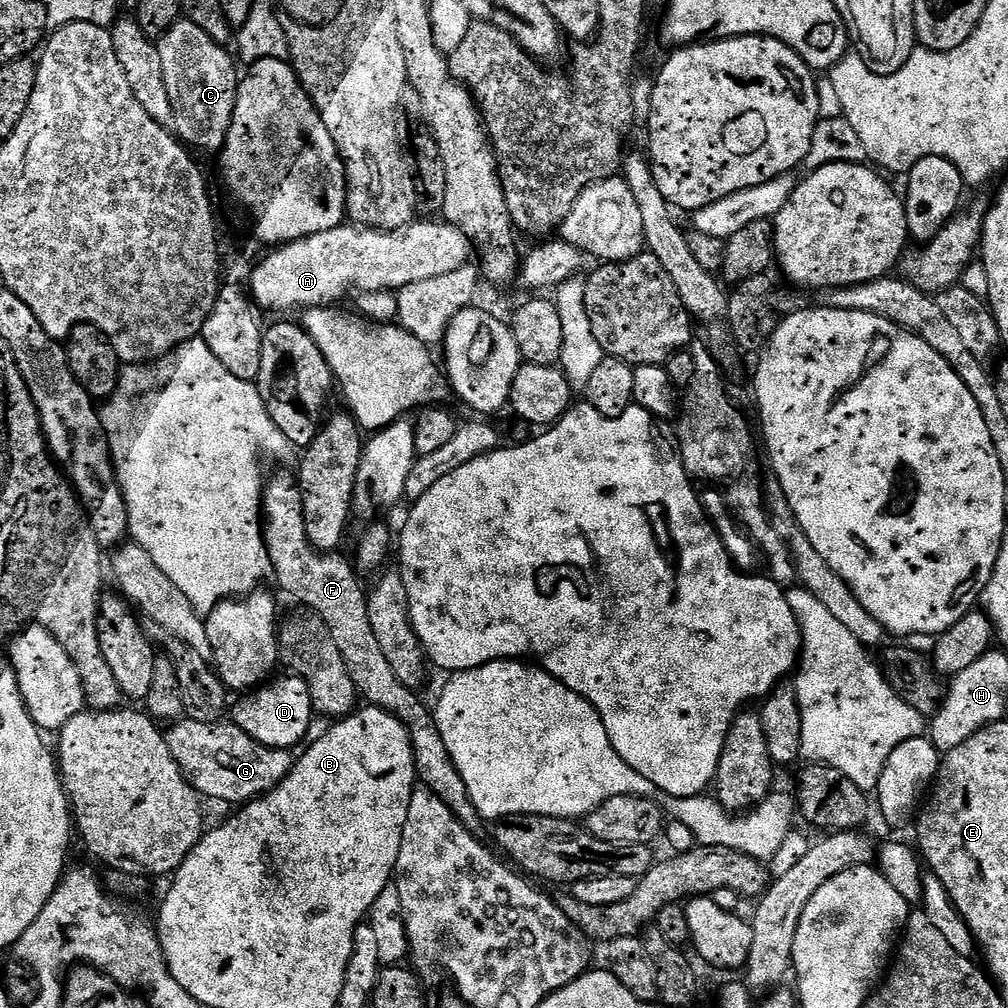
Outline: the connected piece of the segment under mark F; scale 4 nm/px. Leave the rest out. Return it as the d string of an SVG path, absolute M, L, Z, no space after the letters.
M288 472L277 480L269 479L264 485L262 497L262 531L264 545L268 551L271 575L276 576L280 588L289 592L296 600L305 604L305 609L322 617L338 646L338 654L346 662L349 674L356 683L356 691L364 696L369 705L381 708L407 726L412 736L412 749L416 759L416 774L419 783L429 792L433 792L446 807L468 827L469 832L479 833L482 817L474 802L468 796L466 782L454 766L442 742L442 734L436 729L433 713L423 704L421 697L413 689L405 686L390 670L378 638L374 638L374 626L370 626L368 598L365 585L360 585L356 577L357 569L347 564L335 551L321 551L308 541L306 518L304 517L304 495L300 492L297 477Z

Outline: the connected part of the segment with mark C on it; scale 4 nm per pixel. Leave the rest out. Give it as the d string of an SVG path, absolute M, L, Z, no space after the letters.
M187 18L177 20L176 25L165 36L159 37L156 49L162 58L162 78L166 78L166 94L170 94L170 106L174 110L172 128L175 135L189 149L205 148L212 154L219 153L224 147L234 118L238 87L237 61L234 56L232 61L232 56L227 52L228 48L225 45L215 41L206 30L202 30L202 26L198 26L193 20Z

